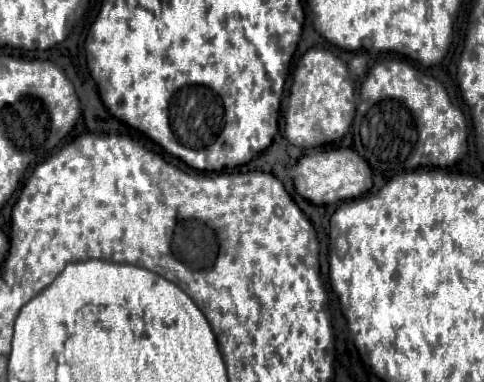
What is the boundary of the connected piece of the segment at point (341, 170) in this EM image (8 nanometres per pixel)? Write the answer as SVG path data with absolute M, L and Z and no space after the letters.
M325 148L313 154L304 155L296 163L294 189L314 205L328 205L338 201L356 199L368 193L372 187L372 171L365 159L352 148Z

